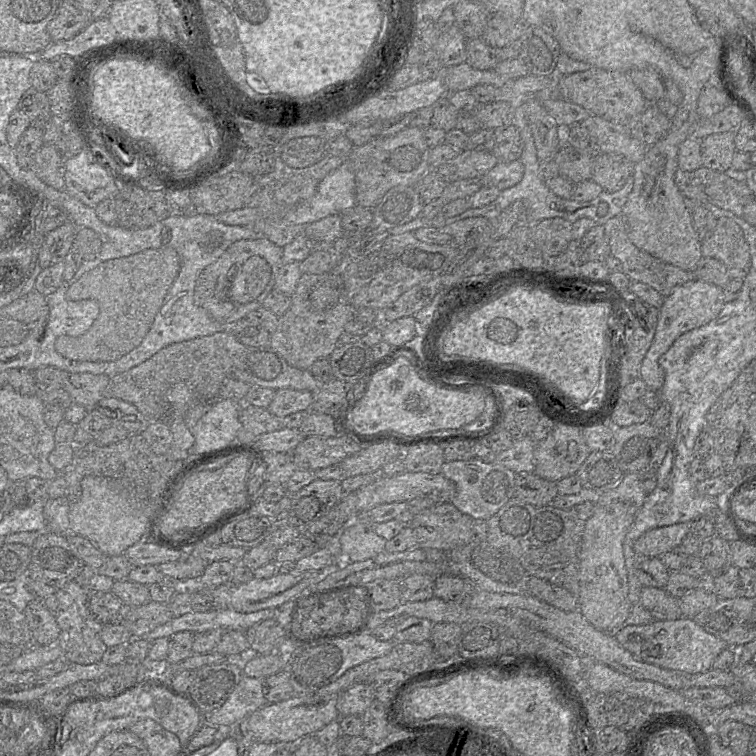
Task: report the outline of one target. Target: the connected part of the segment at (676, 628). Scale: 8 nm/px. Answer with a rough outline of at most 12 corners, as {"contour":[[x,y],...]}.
{"contour":[[692,618],[623,626],[637,660],[684,674],[709,671],[729,647]]}

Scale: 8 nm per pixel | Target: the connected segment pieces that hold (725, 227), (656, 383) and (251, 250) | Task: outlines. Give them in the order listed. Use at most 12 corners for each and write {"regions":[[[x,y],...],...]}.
{"regions":[[[717,219],[701,253],[723,262],[731,279],[750,271],[740,226]],[[699,279],[676,286],[659,308],[640,368],[660,391],[659,358],[682,334],[716,318],[721,287]],[[230,245],[199,274],[194,302],[222,325],[261,307],[283,247]]]}

